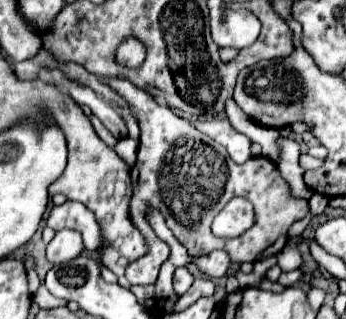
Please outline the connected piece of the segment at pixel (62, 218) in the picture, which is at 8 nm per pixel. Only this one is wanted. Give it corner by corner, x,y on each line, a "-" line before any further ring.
66,201
64,205
54,207
50,211
46,225
52,227
54,231
62,231
62,229
78,231
84,239
86,251
90,253
100,253
104,247
104,235
102,229
98,227
98,221
94,213
90,213
82,203

